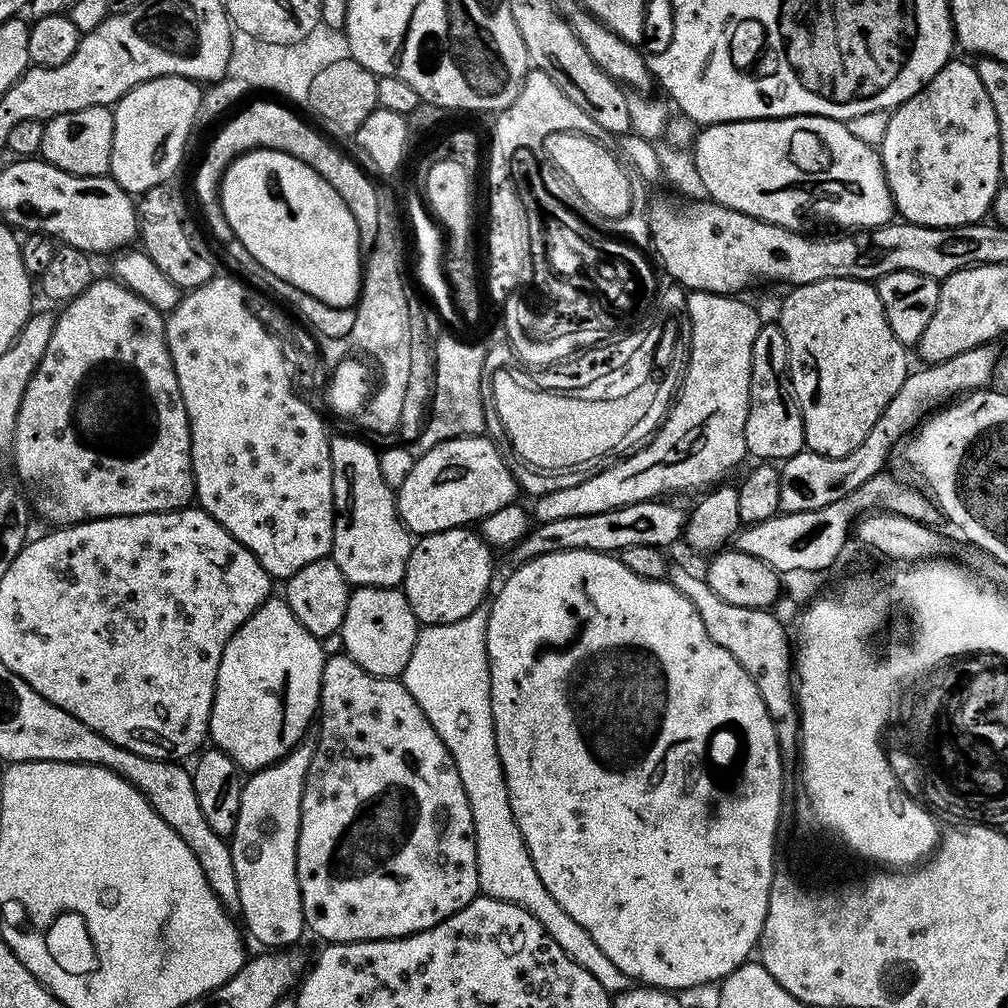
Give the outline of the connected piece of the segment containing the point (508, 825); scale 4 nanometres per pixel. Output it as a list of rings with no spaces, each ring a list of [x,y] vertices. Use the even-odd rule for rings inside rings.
[[[477,610],[462,618],[456,624],[429,624],[421,627],[416,634],[414,642],[414,654],[410,654],[410,662],[406,662],[402,673],[402,683],[406,690],[422,706],[422,714],[438,730],[446,750],[454,758],[454,766],[458,766],[458,778],[462,778],[462,790],[466,790],[466,798],[470,802],[470,814],[474,822],[474,834],[476,835],[476,861],[478,862],[478,882],[480,883],[480,892],[490,898],[498,898],[502,902],[510,902],[522,906],[582,966],[582,970],[590,970],[598,982],[608,993],[615,994],[624,991],[629,987],[630,981],[602,950],[598,950],[598,942],[554,902],[550,890],[542,886],[542,878],[538,878],[538,870],[534,870],[534,862],[526,850],[526,842],[514,822],[514,810],[510,810],[510,794],[506,790],[506,778],[502,770],[502,762],[498,758],[496,749],[496,735],[494,734],[494,718],[492,717],[492,699],[490,698],[490,666],[488,665],[488,647],[486,638],[488,637],[488,614],[487,611]]]

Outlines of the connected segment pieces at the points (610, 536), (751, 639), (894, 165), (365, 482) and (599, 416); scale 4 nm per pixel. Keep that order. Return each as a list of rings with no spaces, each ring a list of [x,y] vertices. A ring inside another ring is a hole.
[[[664,498],[643,500],[614,510],[602,510],[602,514],[578,514],[574,518],[554,518],[554,522],[537,523],[529,528],[514,549],[517,561],[533,560],[542,554],[554,554],[562,550],[590,550],[618,554],[626,546],[654,546],[665,550],[684,535],[685,509],[667,504]]]
[[[673,567],[670,572],[670,583],[698,610],[698,618],[702,618],[702,626],[706,626],[706,634],[722,646],[722,650],[730,650],[750,674],[754,686],[758,686],[758,694],[762,694],[762,702],[766,702],[766,710],[772,715],[776,724],[776,737],[780,743],[781,753],[795,753],[800,739],[800,718],[796,707],[794,691],[794,656],[790,651],[790,636],[784,633],[780,620],[771,616],[771,611],[746,606],[730,606],[730,602],[722,602],[714,590],[710,590],[707,579],[703,575],[695,576],[684,568]]]
[[[953,58],[949,60],[946,67],[938,70],[929,84],[914,98],[910,98],[905,104],[898,105],[888,117],[886,134],[882,142],[878,145],[880,161],[886,174],[888,189],[892,195],[892,203],[895,211],[900,212],[905,221],[910,224],[921,224],[922,226],[934,226],[935,228],[953,228],[963,224],[979,224],[992,211],[992,199],[1002,187],[1002,177],[1000,175],[1000,131],[998,130],[998,114],[994,114],[994,106],[990,103],[990,94],[986,94],[986,86],[982,86],[982,78],[978,78],[975,63],[967,64],[964,60]]]
[[[333,435],[330,462],[336,507],[330,559],[356,588],[400,588],[414,536],[400,520],[396,492],[382,478],[377,449],[352,436]]]
[[[501,366],[494,374],[496,383],[496,400],[503,423],[508,424],[516,447],[531,462],[537,464],[568,464],[576,460],[588,459],[610,448],[612,444],[623,439],[624,432],[644,414],[646,408],[654,404],[654,382],[639,388],[628,398],[606,398],[592,402],[586,390],[566,389],[563,386],[548,387],[539,385],[536,374],[528,372],[507,372]]]

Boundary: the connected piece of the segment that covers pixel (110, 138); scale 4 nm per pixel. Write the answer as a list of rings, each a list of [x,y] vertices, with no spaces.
[[[90,106],[61,116],[53,116],[44,125],[39,155],[49,164],[58,166],[75,176],[102,176],[110,169],[110,154],[114,142],[113,109]]]

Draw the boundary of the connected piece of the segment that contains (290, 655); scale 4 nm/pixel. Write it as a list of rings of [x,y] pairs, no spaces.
[[[269,598],[226,642],[222,662],[218,666],[216,693],[208,719],[211,743],[225,752],[236,767],[249,773],[258,772],[278,763],[305,739],[304,731],[313,727],[320,707],[320,683],[326,659],[321,641],[290,610],[287,600]]]

